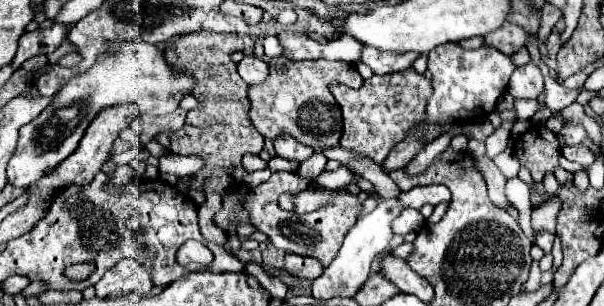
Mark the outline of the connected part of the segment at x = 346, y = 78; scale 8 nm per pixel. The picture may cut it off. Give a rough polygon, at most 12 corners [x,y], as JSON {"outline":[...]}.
{"outline":[[272,58],[248,88],[250,120],[316,152],[338,146],[330,84],[360,88],[356,66]]}

